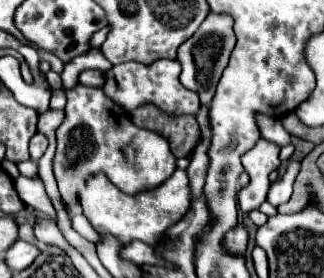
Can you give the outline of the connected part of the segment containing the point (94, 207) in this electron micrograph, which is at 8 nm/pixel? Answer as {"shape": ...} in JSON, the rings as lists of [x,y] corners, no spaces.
{"shape":[[[176,170],[160,186],[154,190],[144,190],[142,194],[122,194],[108,178],[106,174],[94,174],[86,178],[84,186],[78,188],[78,204],[82,208],[82,214],[88,218],[88,222],[94,228],[102,228],[116,236],[122,244],[130,244],[132,240],[146,242],[150,246],[160,246],[170,226],[174,226],[188,210],[190,210],[190,180],[186,170]]]}

